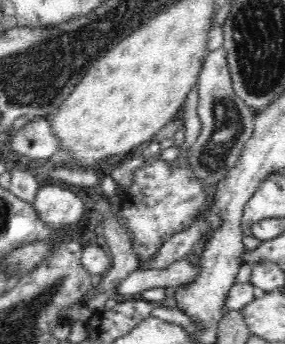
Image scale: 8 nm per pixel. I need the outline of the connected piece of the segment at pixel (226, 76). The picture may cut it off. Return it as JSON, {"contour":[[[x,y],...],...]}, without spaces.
{"contour":[[[223,46],[208,52],[199,75],[197,92],[197,113],[202,122],[202,130],[188,152],[188,161],[200,182],[216,185],[236,165],[244,144],[254,130],[256,112],[233,90],[232,76]]]}

